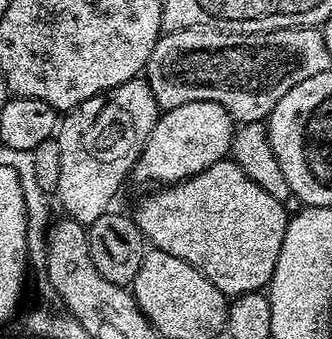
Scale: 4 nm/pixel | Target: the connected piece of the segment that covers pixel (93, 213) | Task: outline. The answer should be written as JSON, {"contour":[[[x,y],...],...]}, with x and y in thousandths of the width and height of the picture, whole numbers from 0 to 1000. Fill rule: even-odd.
{"contour":[[[413,227],[262,292],[178,354],[163,404],[187,448],[187,501],[169,575],[202,643],[262,664],[340,619],[346,599],[337,596],[361,549],[389,537],[398,499],[485,336],[443,242]]]}

